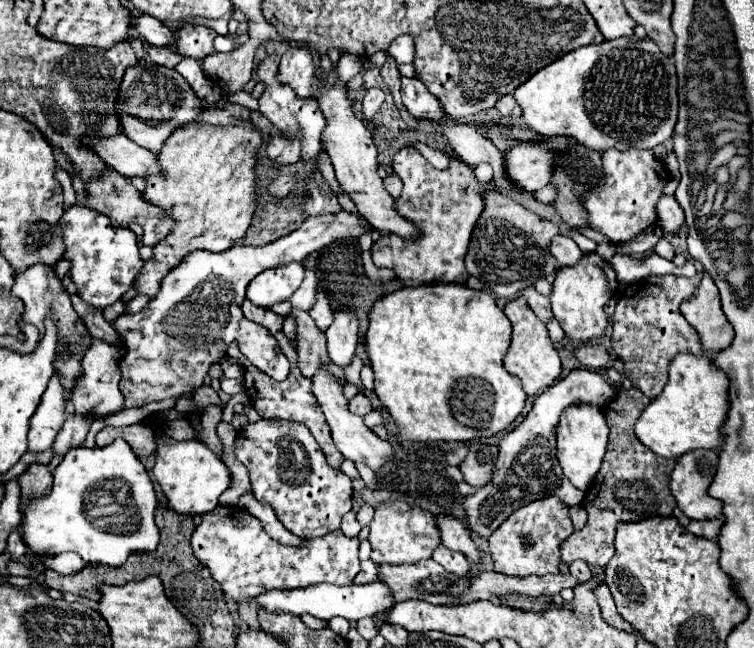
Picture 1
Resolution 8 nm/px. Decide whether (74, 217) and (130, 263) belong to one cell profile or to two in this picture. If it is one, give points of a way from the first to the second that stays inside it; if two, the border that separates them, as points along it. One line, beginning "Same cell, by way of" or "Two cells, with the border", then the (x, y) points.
Same cell, by way of (79, 232), (96, 233), (105, 243), (117, 251)

